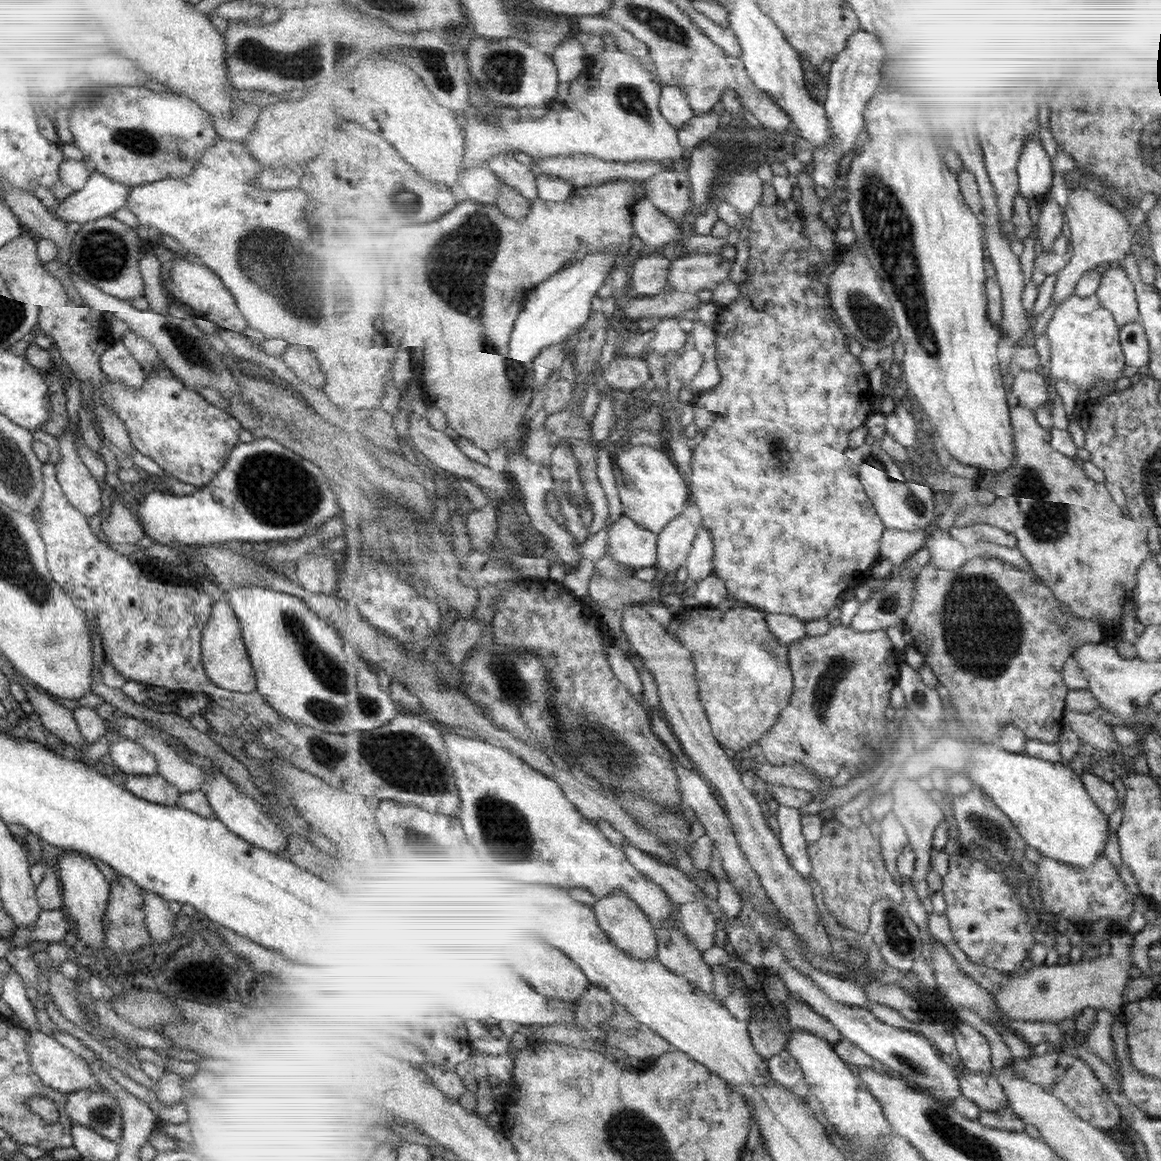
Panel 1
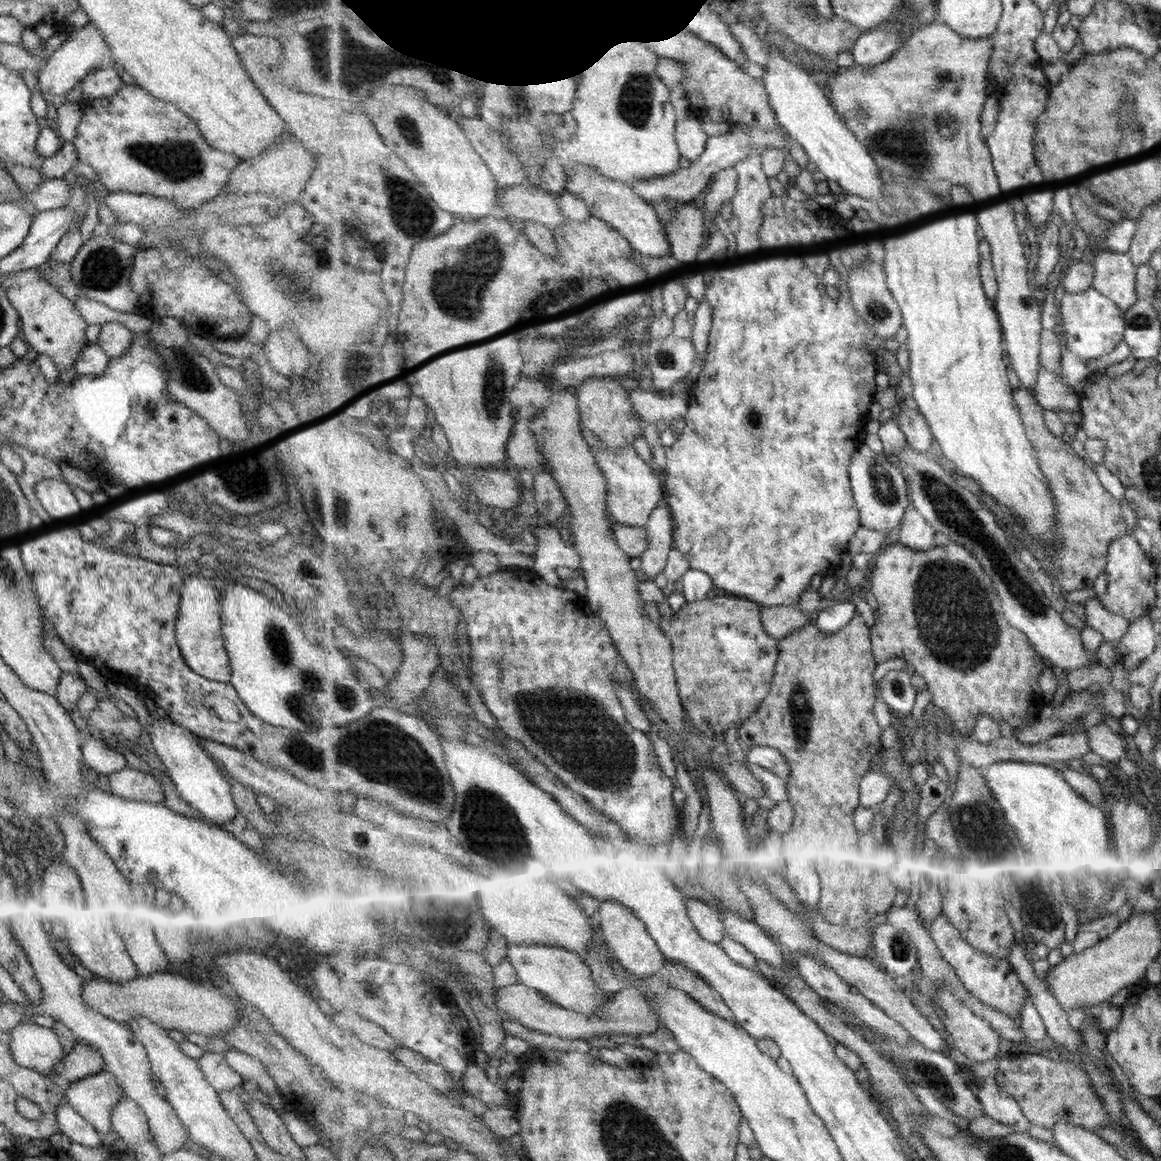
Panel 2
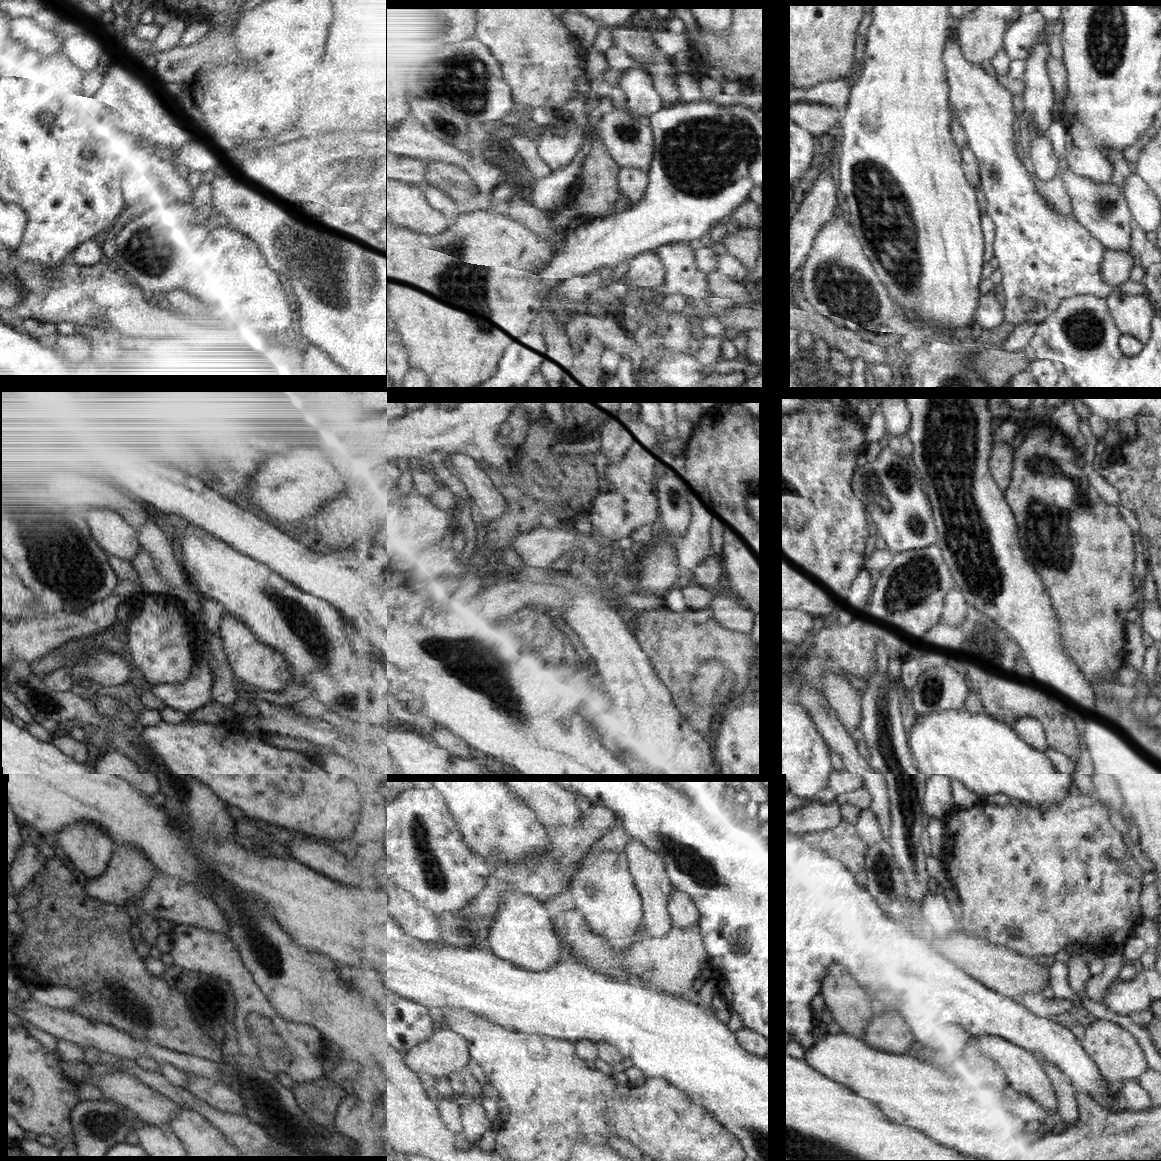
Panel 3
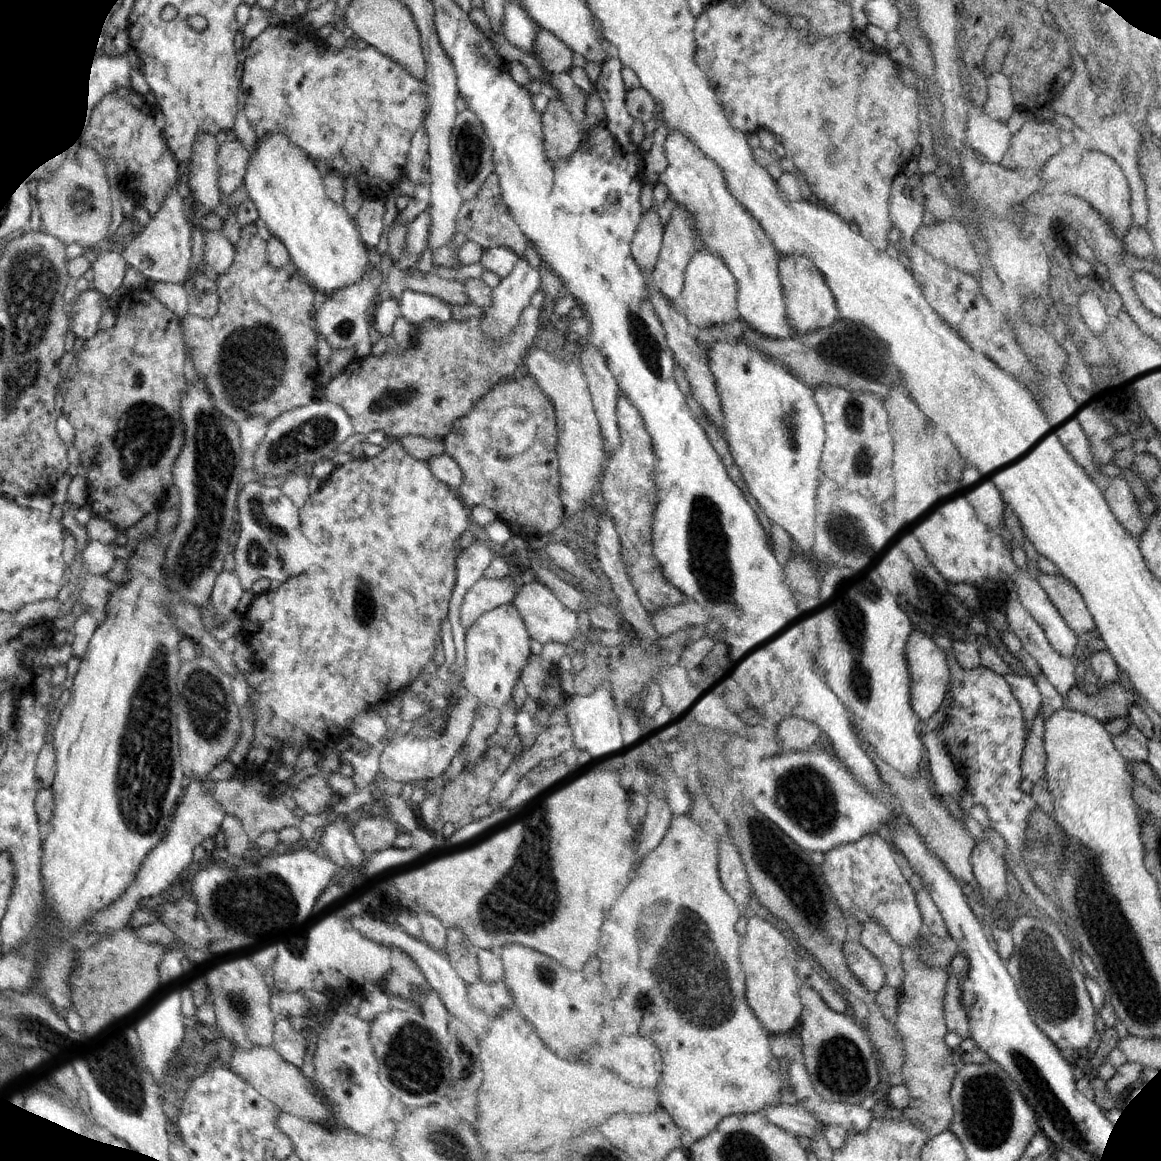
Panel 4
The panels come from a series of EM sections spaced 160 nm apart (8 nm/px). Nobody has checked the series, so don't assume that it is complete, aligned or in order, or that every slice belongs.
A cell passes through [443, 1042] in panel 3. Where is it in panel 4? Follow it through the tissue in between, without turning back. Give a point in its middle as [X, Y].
[949, 241]

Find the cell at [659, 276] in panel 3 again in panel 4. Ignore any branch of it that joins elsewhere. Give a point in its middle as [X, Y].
[371, 832]

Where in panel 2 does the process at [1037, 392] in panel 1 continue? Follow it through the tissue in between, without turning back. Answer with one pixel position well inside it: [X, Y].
[1053, 395]

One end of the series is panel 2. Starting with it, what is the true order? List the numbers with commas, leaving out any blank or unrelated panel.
2, 1, 4, 3

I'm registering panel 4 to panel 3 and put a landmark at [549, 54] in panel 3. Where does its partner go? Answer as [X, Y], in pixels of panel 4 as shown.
[333, 1043]

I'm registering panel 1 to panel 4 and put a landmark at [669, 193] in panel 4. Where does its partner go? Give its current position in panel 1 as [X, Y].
[694, 971]

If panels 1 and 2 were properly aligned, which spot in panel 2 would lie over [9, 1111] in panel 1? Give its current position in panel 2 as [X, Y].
[4, 1105]

